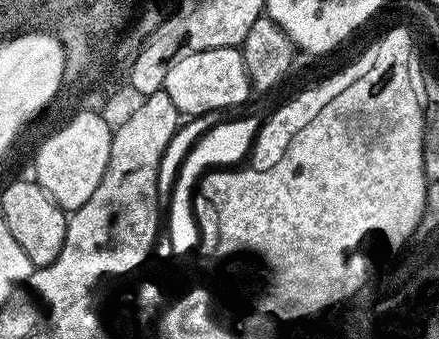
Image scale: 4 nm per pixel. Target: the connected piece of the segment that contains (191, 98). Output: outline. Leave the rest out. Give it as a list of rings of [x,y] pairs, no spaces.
[[[236,46],[191,52],[191,56],[175,60],[167,68],[163,89],[167,96],[171,96],[171,104],[175,104],[181,116],[209,116],[212,110],[241,106],[251,97],[248,72],[244,68],[241,50]]]

